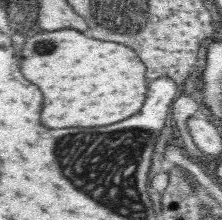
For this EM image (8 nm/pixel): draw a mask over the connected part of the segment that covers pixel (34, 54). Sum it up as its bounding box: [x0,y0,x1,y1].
[20,29,146,129]

